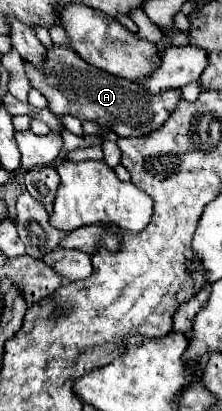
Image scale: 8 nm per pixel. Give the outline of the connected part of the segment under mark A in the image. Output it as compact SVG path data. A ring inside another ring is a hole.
M55 45L47 49L45 65L35 67L33 63L23 61L27 79L33 89L47 97L49 109L57 115L71 113L81 121L97 121L97 125L113 131L117 125L123 125L123 137L137 137L143 133L151 133L159 129L171 115L173 107L179 103L181 95L175 89L163 91L159 95L149 95L133 81L115 77L107 71L101 71L89 63L85 63L75 51Z

